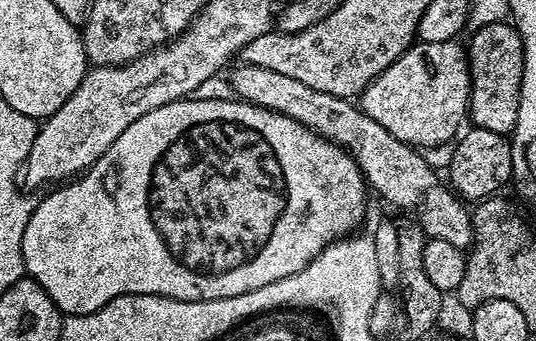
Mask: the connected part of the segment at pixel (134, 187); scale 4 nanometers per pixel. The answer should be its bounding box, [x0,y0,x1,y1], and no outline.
[22,98,366,316]

